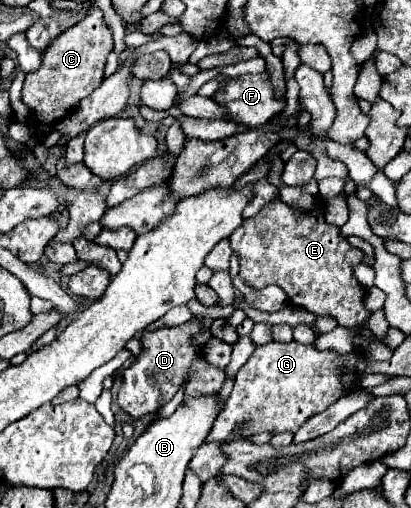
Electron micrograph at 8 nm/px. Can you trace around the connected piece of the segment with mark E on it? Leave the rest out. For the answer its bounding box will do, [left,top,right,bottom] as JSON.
[229,202,371,332]

